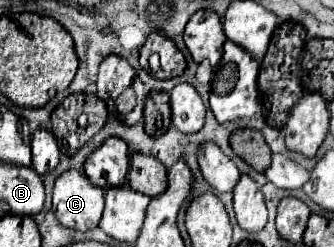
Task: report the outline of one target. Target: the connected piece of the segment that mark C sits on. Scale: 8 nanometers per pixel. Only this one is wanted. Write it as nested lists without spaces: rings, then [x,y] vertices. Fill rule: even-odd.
[[[66,171],[56,179],[52,213],[56,219],[74,231],[96,229],[102,219],[104,191],[88,183],[82,171]]]

